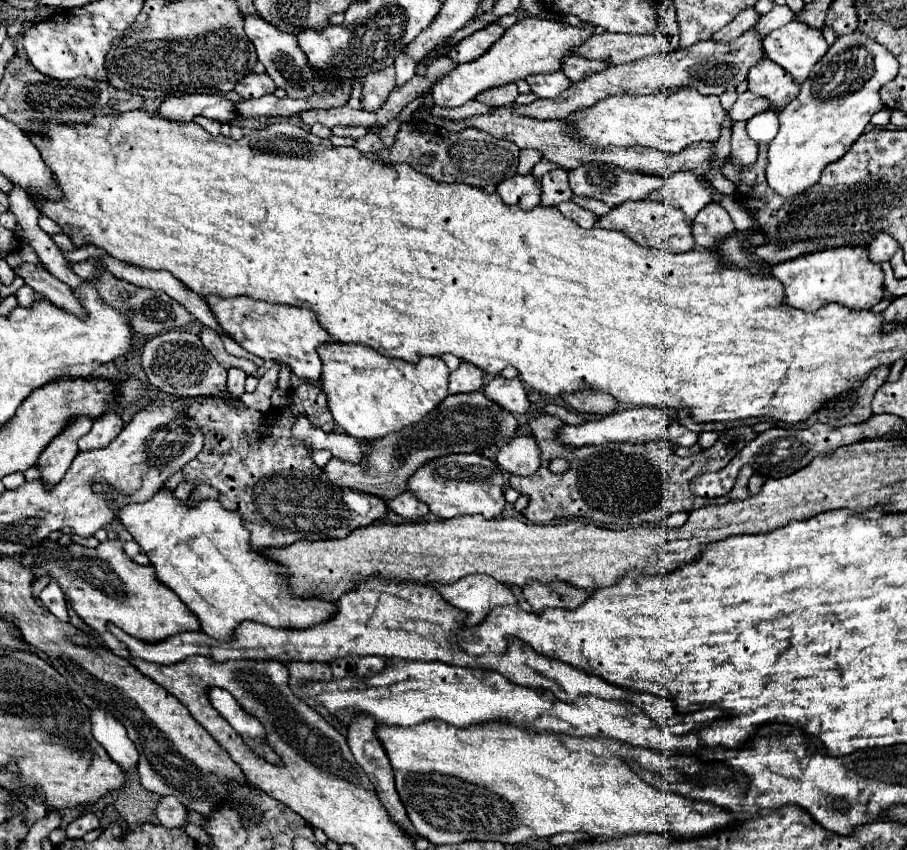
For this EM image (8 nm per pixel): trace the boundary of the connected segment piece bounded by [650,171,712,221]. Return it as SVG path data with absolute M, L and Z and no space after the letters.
M678 171L672 175L660 191L654 191L650 199L666 201L686 213L688 221L694 221L698 211L712 201L712 189L704 185L704 177L694 171Z

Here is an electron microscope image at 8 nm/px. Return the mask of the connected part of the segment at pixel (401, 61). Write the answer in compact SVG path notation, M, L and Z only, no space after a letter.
M400 53L396 57L394 67L396 67L396 85L404 85L416 75L416 61L406 53Z

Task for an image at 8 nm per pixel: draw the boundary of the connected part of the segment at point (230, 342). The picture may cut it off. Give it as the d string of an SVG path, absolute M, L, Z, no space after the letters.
M224 337L222 339L224 341L224 347L226 347L226 351L230 353L230 355L234 355L234 357L244 357L244 359L250 359L250 361L254 361L258 367L262 367L264 365L264 361L260 361L260 359L256 359L252 353L248 353L248 351L244 351L234 339L230 339L230 337Z

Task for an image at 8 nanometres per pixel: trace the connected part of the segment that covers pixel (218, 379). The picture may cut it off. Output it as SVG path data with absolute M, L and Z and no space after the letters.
M168 331L146 341L142 349L142 369L150 385L172 397L218 397L226 391L226 369L220 367L220 363L208 355L208 351L204 351L198 335L186 331Z

